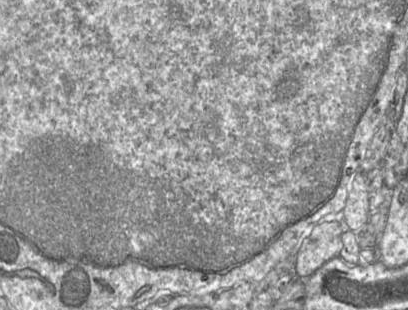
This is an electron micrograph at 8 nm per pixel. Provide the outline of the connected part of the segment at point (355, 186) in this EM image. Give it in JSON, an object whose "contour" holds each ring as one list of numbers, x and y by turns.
{"contour":[[357,172,352,179,345,207,342,211,345,227,355,232,369,220,369,195,365,175]]}

